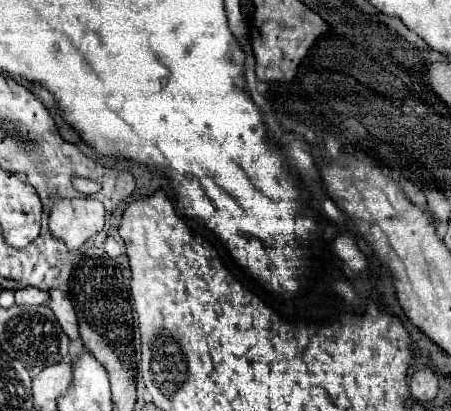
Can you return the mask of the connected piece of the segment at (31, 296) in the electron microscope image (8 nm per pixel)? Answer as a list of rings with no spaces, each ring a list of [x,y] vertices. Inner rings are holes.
[[[22,288],[16,292],[16,304],[18,306],[42,306],[50,300],[50,294],[44,292],[44,290],[38,290],[38,288]]]

